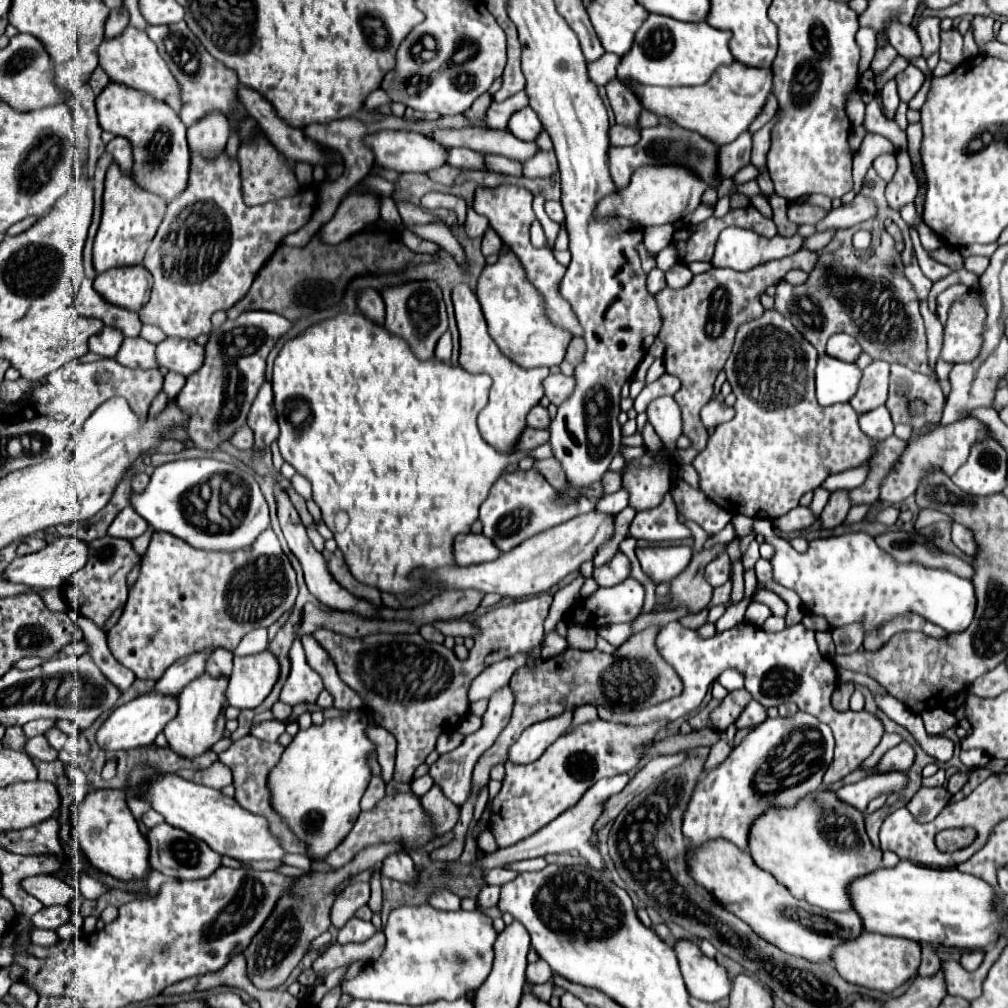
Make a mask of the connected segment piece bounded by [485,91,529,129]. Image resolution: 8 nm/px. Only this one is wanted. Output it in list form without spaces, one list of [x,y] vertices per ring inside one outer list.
[[[519,91],[519,93],[515,93],[513,97],[509,97],[509,99],[505,99],[505,101],[501,101],[501,103],[491,103],[491,107],[487,109],[487,125],[489,127],[493,127],[493,129],[505,129],[507,127],[507,123],[509,123],[509,117],[515,113],[515,111],[519,111],[519,109],[523,109],[523,107],[527,107],[529,105],[529,99],[527,99],[527,93],[525,91]]]

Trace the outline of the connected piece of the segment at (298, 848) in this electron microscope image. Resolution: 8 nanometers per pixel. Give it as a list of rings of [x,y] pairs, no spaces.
[[[245,735],[237,741],[231,743],[231,747],[225,751],[225,753],[219,753],[219,761],[225,763],[231,771],[233,771],[233,779],[235,779],[235,799],[237,803],[251,811],[251,813],[257,813],[257,815],[263,815],[269,819],[269,827],[271,827],[271,833],[277,835],[281,841],[283,841],[283,849],[287,853],[301,853],[305,857],[311,857],[309,851],[307,851],[307,843],[303,843],[301,839],[295,837],[295,833],[287,827],[285,819],[271,807],[271,791],[269,791],[269,785],[267,785],[267,779],[269,779],[269,773],[271,769],[279,763],[281,755],[283,755],[285,747],[281,743],[267,743],[267,741],[259,741],[255,739],[253,735]]]

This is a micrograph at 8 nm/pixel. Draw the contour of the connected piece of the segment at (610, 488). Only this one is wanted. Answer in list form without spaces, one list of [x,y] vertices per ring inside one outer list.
[[[607,471],[607,475],[605,475],[603,481],[601,481],[603,493],[605,493],[605,495],[611,495],[611,493],[617,491],[617,485],[621,485],[621,473],[623,473],[623,471],[619,471],[619,473]]]

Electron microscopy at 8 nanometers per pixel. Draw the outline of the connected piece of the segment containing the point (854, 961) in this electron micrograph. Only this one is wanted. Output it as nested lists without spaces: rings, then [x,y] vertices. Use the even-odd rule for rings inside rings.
[[[863,931],[857,939],[851,939],[833,951],[833,965],[839,975],[849,983],[891,993],[893,989],[901,987],[905,981],[917,975],[921,965],[921,945],[911,939]]]

